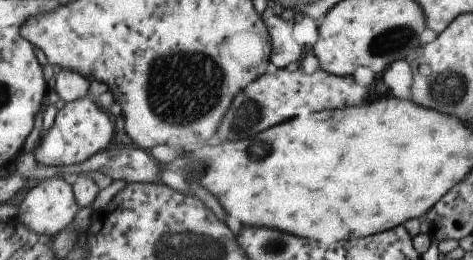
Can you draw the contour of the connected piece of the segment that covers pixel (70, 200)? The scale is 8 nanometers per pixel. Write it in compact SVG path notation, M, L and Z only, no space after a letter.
M49 178L27 192L25 200L18 207L17 217L21 223L25 223L25 227L37 231L37 235L55 238L75 221L79 209L80 204L77 202L72 180Z

